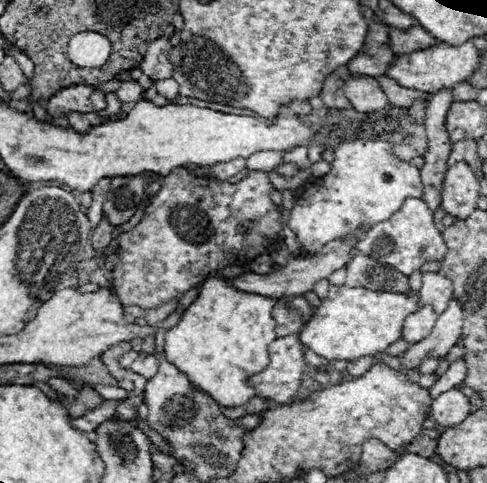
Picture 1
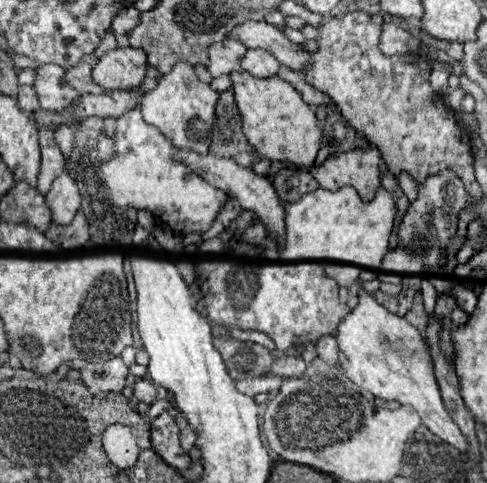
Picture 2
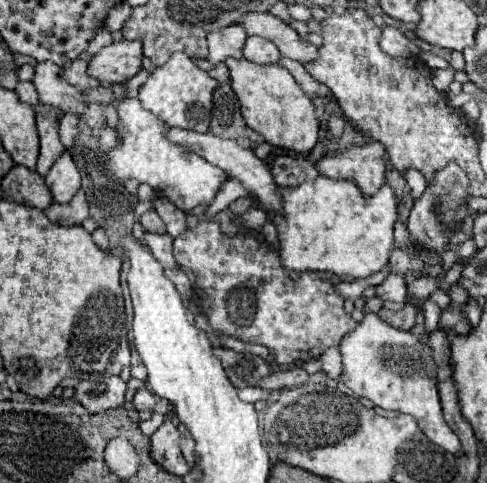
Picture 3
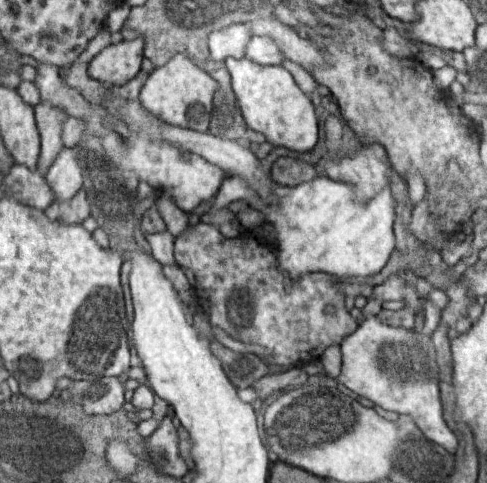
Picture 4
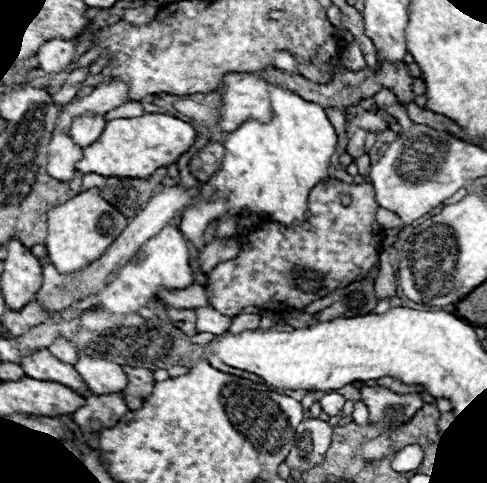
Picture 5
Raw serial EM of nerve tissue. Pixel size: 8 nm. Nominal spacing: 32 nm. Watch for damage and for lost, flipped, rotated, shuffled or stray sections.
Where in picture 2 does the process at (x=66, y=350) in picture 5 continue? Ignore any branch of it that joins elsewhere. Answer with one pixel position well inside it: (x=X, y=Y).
(x=65, y=136)

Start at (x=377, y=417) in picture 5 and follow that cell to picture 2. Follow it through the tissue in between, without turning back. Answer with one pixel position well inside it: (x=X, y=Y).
(x=165, y=433)

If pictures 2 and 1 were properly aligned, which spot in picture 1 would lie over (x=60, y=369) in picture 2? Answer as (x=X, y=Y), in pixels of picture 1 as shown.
(x=177, y=15)

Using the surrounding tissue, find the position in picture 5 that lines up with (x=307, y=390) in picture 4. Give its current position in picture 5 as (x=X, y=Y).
(x=404, y=252)

